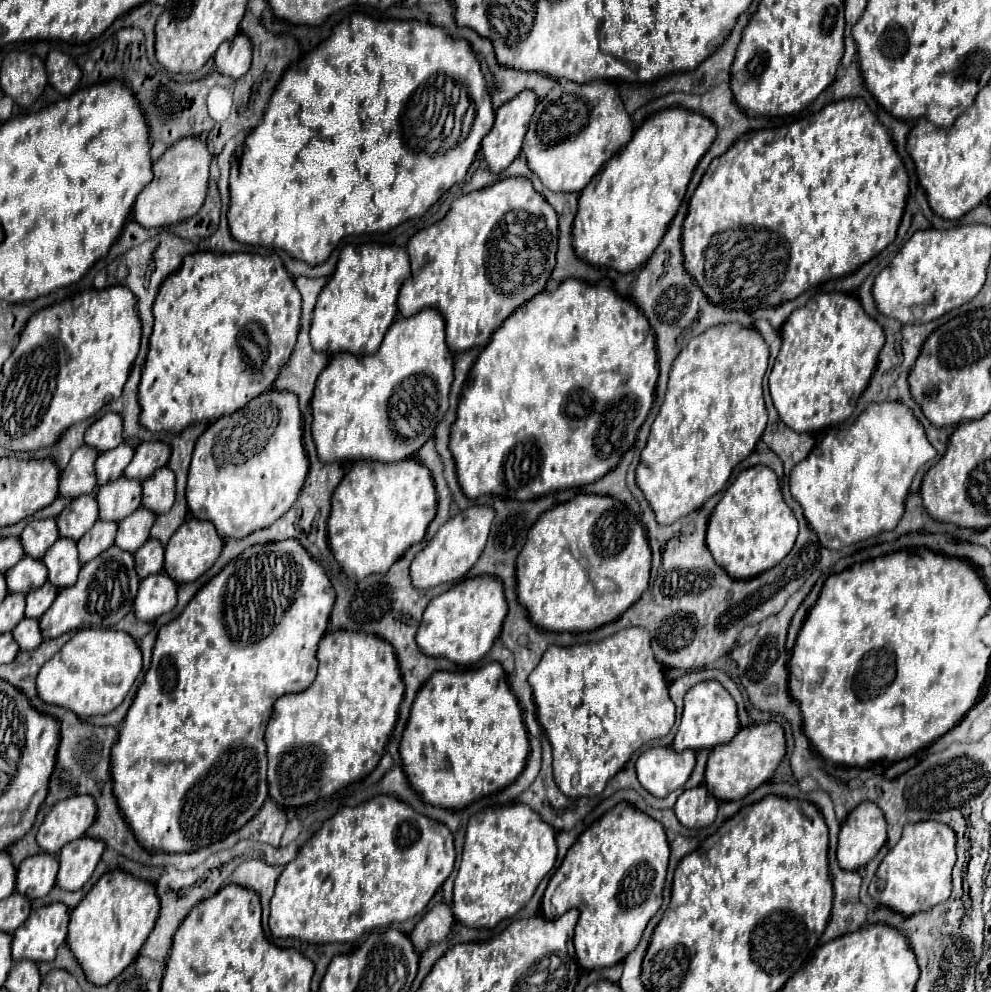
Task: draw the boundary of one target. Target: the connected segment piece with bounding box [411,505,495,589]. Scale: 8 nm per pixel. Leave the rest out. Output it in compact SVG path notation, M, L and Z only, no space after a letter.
M475 505L459 515L451 517L429 541L429 545L415 557L411 563L411 579L417 589L431 589L441 583L461 579L479 559L481 551L485 549L485 541L489 537L491 523L495 519L495 509L487 505Z

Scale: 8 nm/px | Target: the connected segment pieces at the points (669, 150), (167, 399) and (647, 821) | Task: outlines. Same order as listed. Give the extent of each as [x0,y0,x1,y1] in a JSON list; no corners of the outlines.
[[573,107,717,273],[139,251,301,433],[541,801,669,969]]

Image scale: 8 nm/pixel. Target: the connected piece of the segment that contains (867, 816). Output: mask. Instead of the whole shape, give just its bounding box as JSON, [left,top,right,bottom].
[837,801,887,871]

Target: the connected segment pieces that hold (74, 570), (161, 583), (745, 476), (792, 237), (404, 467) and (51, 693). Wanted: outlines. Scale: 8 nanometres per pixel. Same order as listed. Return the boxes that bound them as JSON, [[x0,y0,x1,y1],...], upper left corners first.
[[43,537,81,589],[135,573,177,621],[707,465,797,579],[683,97,909,311],[329,457,437,581],[37,629,141,717]]

